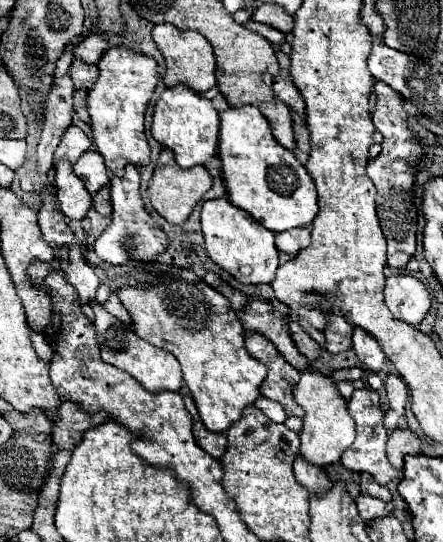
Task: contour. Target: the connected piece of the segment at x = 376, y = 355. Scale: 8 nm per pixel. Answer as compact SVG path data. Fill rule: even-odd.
M354 328L354 346L358 360L366 366L370 372L380 372L384 366L384 352L380 350L378 342L364 332L362 328Z

